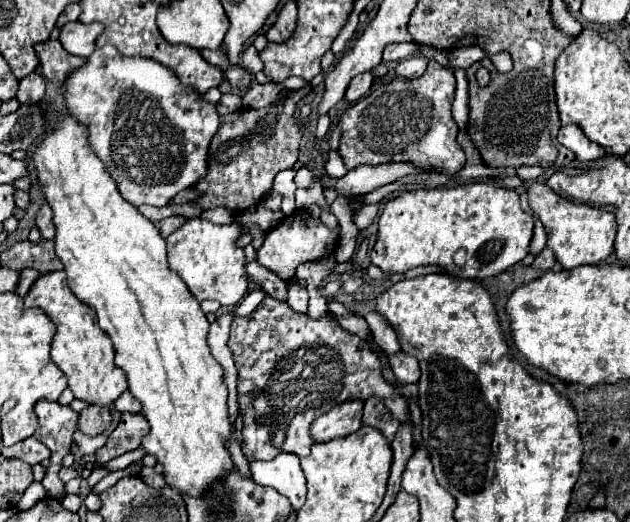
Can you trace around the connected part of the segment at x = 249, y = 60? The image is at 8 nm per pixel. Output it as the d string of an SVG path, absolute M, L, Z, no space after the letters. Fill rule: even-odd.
M253 45L243 53L241 61L243 61L243 65L245 65L247 69L251 69L251 71L255 71L255 73L263 69L263 61L261 61L261 57L259 57L259 53L255 51Z

